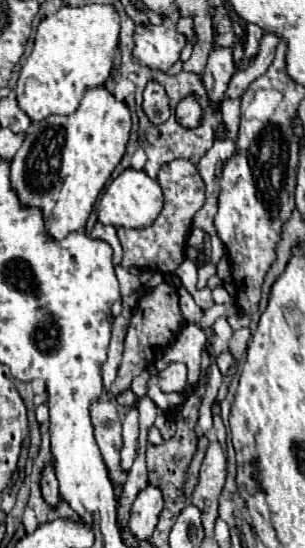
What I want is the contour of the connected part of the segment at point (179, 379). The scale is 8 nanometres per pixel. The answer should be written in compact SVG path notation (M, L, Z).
M171 363L165 371L159 373L159 387L163 393L183 393L187 387L187 365Z

